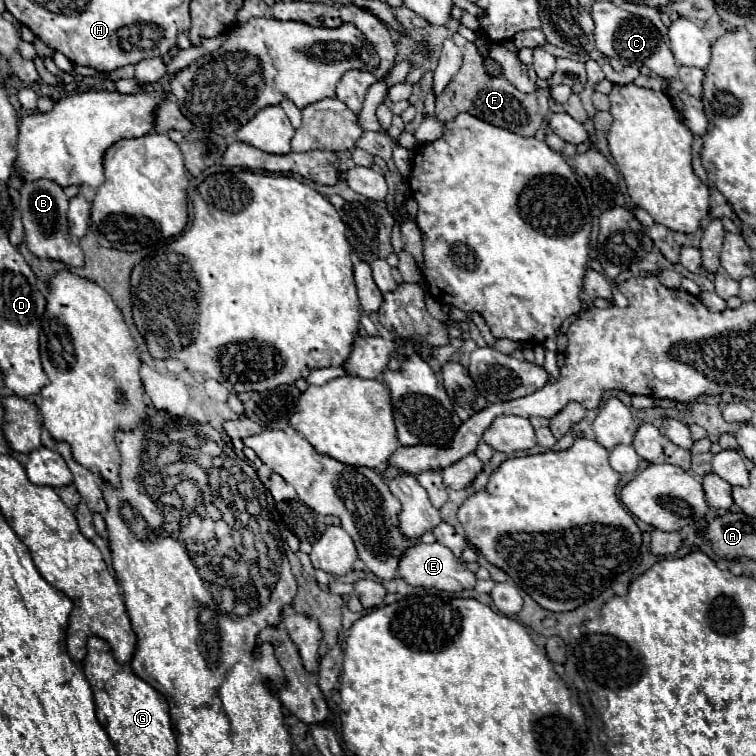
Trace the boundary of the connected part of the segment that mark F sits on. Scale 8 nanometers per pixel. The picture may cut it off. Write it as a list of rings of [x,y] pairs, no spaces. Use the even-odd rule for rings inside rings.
[[[454,33],[452,41],[462,47],[464,63],[458,69],[458,73],[452,77],[452,81],[444,87],[444,91],[436,97],[436,119],[438,121],[452,121],[458,113],[470,113],[490,125],[508,129],[512,133],[518,133],[522,137],[534,137],[538,127],[544,121],[544,115],[548,113],[548,97],[538,89],[534,93],[522,93],[516,87],[512,87],[502,77],[490,77],[484,71],[484,59],[478,53],[478,47],[458,33]]]

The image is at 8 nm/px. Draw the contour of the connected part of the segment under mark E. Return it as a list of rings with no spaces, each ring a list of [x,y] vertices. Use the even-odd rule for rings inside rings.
[[[422,541],[414,543],[404,553],[404,559],[400,559],[400,575],[410,585],[436,587],[440,591],[452,591],[452,593],[472,589],[476,585],[476,575],[466,567],[466,563],[462,559],[456,559],[454,553],[448,547],[440,545],[440,543],[432,543],[432,545],[426,545]]]

